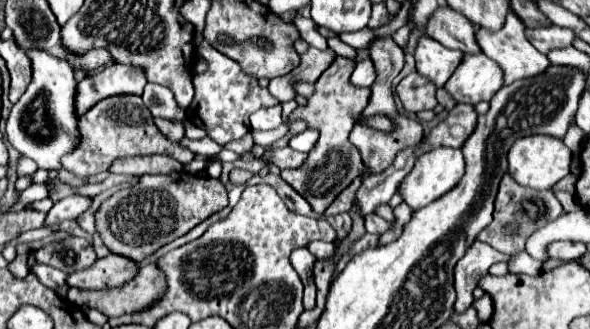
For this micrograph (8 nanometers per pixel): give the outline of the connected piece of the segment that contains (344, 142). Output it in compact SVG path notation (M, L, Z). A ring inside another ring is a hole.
M338 56L316 80L314 94L308 98L306 106L298 106L290 114L290 122L300 118L310 128L320 130L320 138L316 146L310 150L308 162L304 162L300 170L282 170L280 176L302 198L306 198L306 202L312 206L316 214L322 214L330 206L330 202L336 198L336 194L340 194L356 176L360 176L360 170L364 170L364 166L360 166L360 154L356 154L356 148L350 144L348 136L354 126L354 116L360 114L368 106L370 88L356 88L350 84L350 74L354 66L356 62ZM312 182L316 184L316 194L312 190L314 188Z

